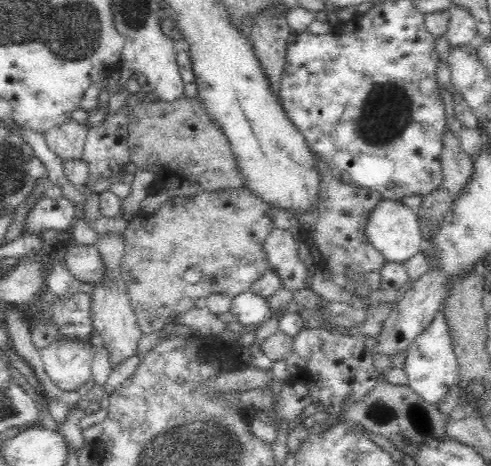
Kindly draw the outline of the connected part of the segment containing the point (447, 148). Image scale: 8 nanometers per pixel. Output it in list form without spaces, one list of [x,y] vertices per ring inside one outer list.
[[[449,129],[444,133],[441,159],[443,170],[441,186],[450,194],[459,197],[472,178],[474,160],[462,151],[458,136]]]

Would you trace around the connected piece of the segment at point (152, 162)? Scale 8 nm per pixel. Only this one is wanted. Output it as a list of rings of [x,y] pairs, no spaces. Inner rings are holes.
[[[184,97],[176,102],[160,102],[147,98],[144,102],[139,102],[130,112],[127,143],[130,147],[129,160],[138,169],[149,170],[155,176],[149,194],[167,190],[170,197],[190,196],[194,192],[236,190],[245,186],[226,133],[218,126],[217,120],[208,114],[198,97]]]

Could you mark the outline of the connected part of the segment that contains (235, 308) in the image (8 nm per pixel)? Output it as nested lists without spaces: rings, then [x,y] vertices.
[[[251,291],[242,292],[231,300],[230,313],[238,318],[241,329],[252,329],[266,321],[271,314],[268,298]]]

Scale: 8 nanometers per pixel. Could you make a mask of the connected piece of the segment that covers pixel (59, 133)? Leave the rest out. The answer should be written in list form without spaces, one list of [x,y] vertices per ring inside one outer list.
[[[74,120],[63,122],[43,133],[50,150],[62,161],[73,161],[82,158],[87,138],[88,125]]]

